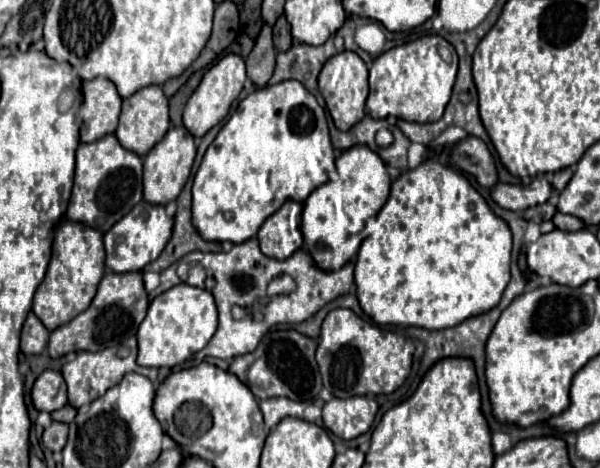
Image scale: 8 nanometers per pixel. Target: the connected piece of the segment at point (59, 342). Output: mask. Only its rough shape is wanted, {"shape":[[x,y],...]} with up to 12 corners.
{"shape":[[105,273],[87,311],[49,339],[49,355],[135,335],[149,307],[143,273]]}

